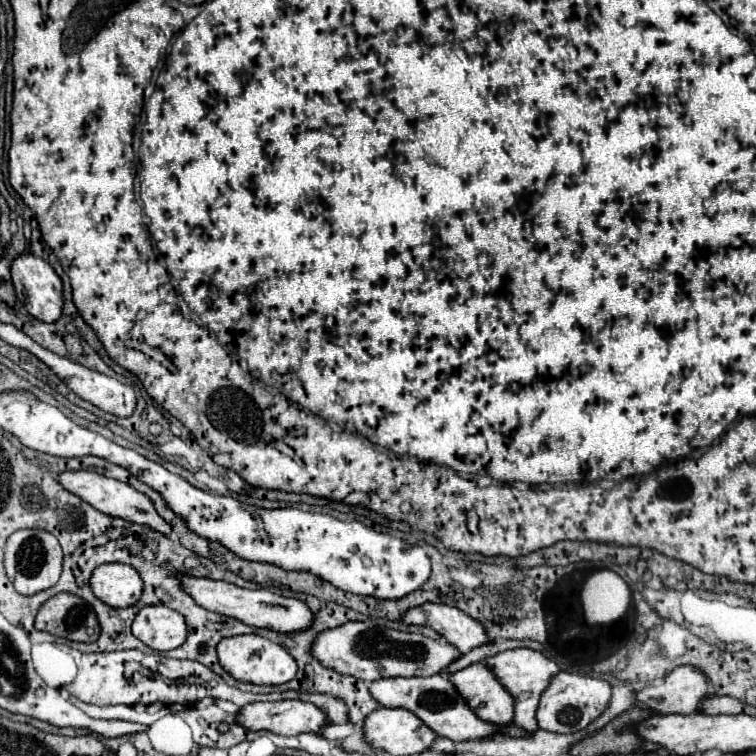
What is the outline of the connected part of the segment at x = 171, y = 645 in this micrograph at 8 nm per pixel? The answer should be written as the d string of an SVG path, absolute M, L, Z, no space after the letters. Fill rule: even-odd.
M151 605L137 613L131 633L151 649L169 651L185 643L187 625L177 611L165 605Z

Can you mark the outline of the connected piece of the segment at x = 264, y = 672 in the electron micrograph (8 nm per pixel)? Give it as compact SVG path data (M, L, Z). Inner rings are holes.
M237 635L237 637L225 637L217 645L217 657L221 667L235 677L237 681L245 683L257 683L257 685L281 685L295 677L297 663L295 659L277 643L259 637L259 635Z

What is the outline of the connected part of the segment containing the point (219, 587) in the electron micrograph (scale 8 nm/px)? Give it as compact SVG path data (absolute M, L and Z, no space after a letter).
M177 575L177 579L181 583L181 589L187 595L191 595L197 605L201 605L209 611L215 611L219 615L239 619L251 627L267 627L267 629L281 631L281 633L293 633L293 631L307 629L313 621L313 615L305 603L301 603L299 599L281 597L267 589L251 591L251 589L241 589L237 585L231 585L227 581L215 581L209 577L193 577L193 575Z

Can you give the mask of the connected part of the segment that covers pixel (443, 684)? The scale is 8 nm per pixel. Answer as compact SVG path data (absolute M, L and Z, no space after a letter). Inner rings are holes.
M431 675L431 677L391 677L391 679L379 679L369 685L369 693L373 693L373 699L387 709L409 709L411 713L417 713L417 717L435 733L441 737L453 739L453 741L467 741L467 739L483 739L493 735L499 727L481 721L469 707L467 701L457 693L457 689L451 685L447 675Z

